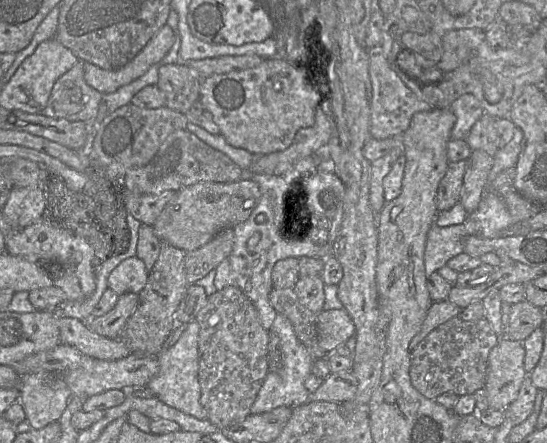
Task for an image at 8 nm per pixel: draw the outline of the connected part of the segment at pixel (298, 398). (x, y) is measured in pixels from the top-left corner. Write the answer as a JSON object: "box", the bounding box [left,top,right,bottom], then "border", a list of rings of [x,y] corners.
{"box":[250,313,314,414],"border":[[[277,313],[271,332],[280,339],[283,366],[275,372],[269,371],[250,409],[251,414],[269,412],[282,406],[295,408],[309,402],[309,392],[304,382],[307,376],[311,374],[314,358],[307,347],[299,341],[290,320],[283,314]]]}

